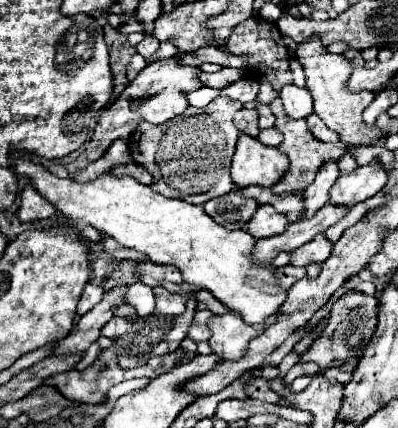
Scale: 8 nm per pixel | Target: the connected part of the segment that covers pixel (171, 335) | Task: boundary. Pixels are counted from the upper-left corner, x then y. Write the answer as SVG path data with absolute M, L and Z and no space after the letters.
M191 297L187 301L185 313L177 315L173 319L173 325L167 325L167 321L161 321L161 319L151 317L149 319L149 325L147 325L147 331L145 331L145 319L139 317L125 335L121 335L119 339L115 339L115 343L117 343L117 355L119 355L119 365L123 369L131 369L131 367L137 367L137 365L145 365L153 355L167 355L167 353L175 351L181 345L181 341L185 339L191 323L193 323L195 311L197 311L197 301Z

